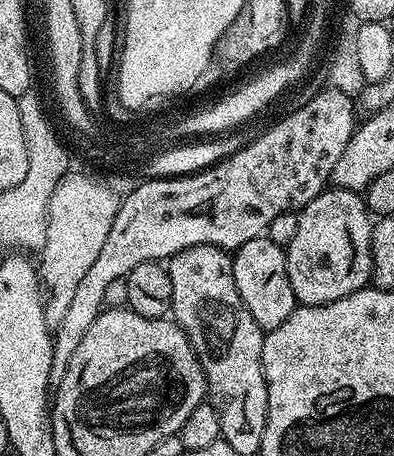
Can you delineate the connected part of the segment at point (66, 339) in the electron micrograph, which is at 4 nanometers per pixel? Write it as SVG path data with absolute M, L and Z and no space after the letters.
M326 86L318 90L317 95L307 105L288 112L274 127L269 127L258 139L246 142L231 155L225 156L220 163L206 167L192 175L179 175L172 178L148 178L138 182L129 196L120 200L115 210L115 225L111 225L111 233L107 233L107 241L103 241L103 249L99 249L99 257L95 258L91 267L75 289L75 297L67 308L63 321L55 328L53 335L53 356L51 357L50 384L63 381L63 373L67 373L67 365L71 365L71 357L76 347L83 341L87 329L95 325L101 316L107 285L116 279L124 279L135 269L135 265L168 261L181 251L192 251L194 247L219 247L223 251L234 252L247 241L262 238L268 232L271 221L288 211L297 213L306 207L315 197L330 186L333 170L347 149L347 141L351 141L359 122L359 115L353 112L355 99L341 87Z

